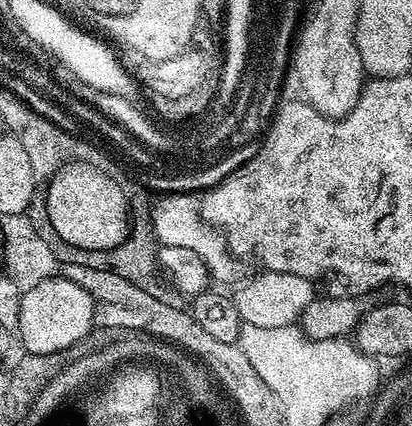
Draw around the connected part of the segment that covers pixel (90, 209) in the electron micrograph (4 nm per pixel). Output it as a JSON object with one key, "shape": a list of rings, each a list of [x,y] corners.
{"shape":[[[69,165],[56,173],[45,189],[49,219],[69,244],[84,249],[110,249],[123,244],[130,234],[128,194],[111,186],[100,166]]]}

